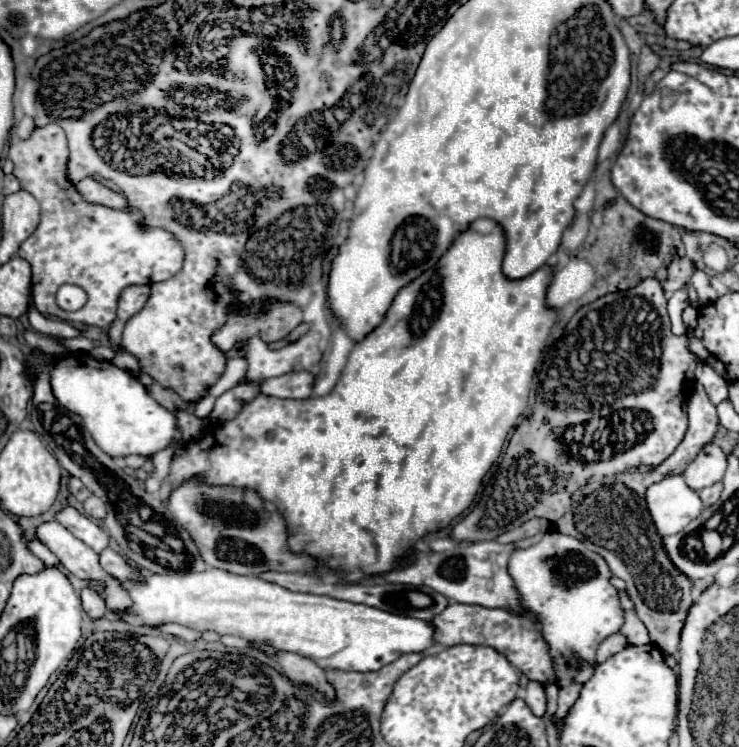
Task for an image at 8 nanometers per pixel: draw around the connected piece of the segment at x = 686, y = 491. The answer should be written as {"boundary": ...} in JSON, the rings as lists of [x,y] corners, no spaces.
{"boundary":[[[670,475],[650,485],[646,491],[646,505],[662,537],[682,531],[704,509],[698,493],[684,483],[682,475]]]}

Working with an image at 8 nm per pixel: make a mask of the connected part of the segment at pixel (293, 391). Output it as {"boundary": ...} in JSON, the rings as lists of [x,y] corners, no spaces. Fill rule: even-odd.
{"boundary":[[[294,371],[280,377],[260,381],[262,395],[274,395],[280,399],[306,399],[312,395],[314,375],[310,371]]]}

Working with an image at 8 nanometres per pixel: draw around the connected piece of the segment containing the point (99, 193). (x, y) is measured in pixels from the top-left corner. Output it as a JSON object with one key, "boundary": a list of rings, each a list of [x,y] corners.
{"boundary":[[[88,177],[84,181],[80,181],[76,185],[76,189],[82,193],[82,197],[90,203],[102,203],[106,207],[112,207],[112,209],[126,209],[128,207],[128,199],[112,189],[108,189],[106,185],[102,185],[100,181]]]}

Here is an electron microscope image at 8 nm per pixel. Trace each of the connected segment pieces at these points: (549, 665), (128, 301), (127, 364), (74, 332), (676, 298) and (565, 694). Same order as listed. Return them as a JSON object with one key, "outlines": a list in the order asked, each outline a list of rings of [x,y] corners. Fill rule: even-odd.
{"outlines":[[[[454,603],[454,605],[448,605],[440,615],[436,615],[432,623],[436,625],[436,643],[488,645],[496,651],[502,651],[502,655],[514,667],[518,667],[528,679],[540,681],[544,685],[556,683],[554,659],[550,659],[550,647],[546,647],[546,641],[542,639],[542,627],[538,627],[538,623],[534,623],[530,617],[524,617],[524,615],[520,617],[504,609],[488,609],[480,605]]],[[[134,285],[134,287],[126,287],[126,291],[122,291],[118,317],[116,317],[116,321],[112,323],[112,327],[108,331],[112,343],[120,343],[124,323],[146,305],[148,297],[150,297],[150,285]]],[[[117,350],[114,363],[116,363],[117,367],[130,371],[135,375],[138,375],[141,370],[138,360],[127,351]]],[[[30,303],[30,309],[28,309],[28,319],[30,319],[30,325],[42,333],[42,335],[50,335],[50,337],[62,337],[62,339],[74,339],[74,337],[80,337],[82,331],[64,323],[64,321],[58,321],[58,319],[48,319],[44,315],[40,315],[34,305]]],[[[680,289],[672,295],[672,299],[668,301],[668,313],[670,313],[670,321],[672,321],[672,333],[682,335],[686,331],[684,323],[682,323],[682,311],[688,307],[688,293],[686,289]]],[[[572,685],[572,689],[562,689],[560,691],[560,697],[558,697],[558,711],[556,711],[556,719],[558,719],[558,729],[562,729],[562,725],[564,725],[564,719],[566,719],[566,715],[568,715],[568,711],[570,711],[570,707],[574,705],[574,701],[578,699],[578,695],[580,695],[580,685]]]]}

